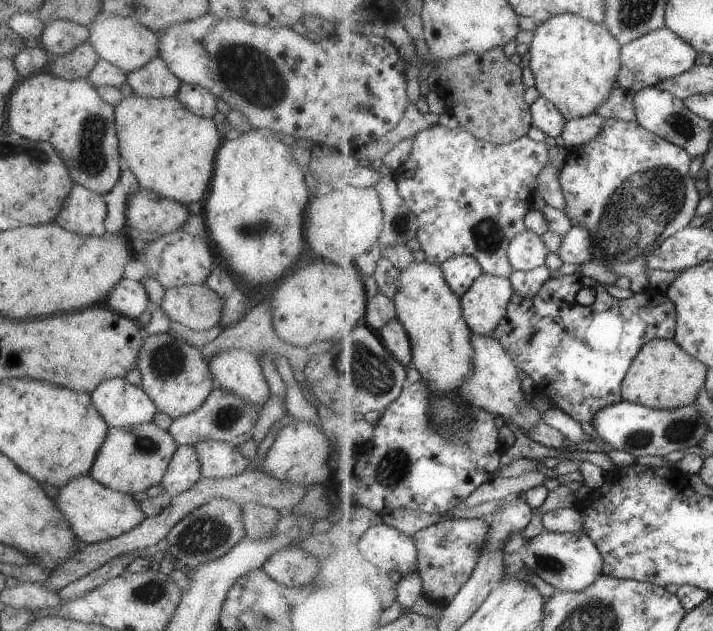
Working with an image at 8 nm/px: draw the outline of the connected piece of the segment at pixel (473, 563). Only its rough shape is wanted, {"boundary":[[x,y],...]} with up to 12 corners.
{"boundary":[[447,519],[417,532],[422,594],[444,608],[469,582],[492,524]]}

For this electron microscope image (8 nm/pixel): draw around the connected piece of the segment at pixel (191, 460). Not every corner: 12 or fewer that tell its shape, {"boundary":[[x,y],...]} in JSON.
{"boundary":[[179,445],[159,484],[174,497],[200,479],[193,445]]}

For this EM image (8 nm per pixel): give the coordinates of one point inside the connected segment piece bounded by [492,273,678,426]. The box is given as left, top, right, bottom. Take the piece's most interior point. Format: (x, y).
(580, 355)

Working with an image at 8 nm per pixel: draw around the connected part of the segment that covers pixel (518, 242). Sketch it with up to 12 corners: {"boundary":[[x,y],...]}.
{"boundary":[[524,231],[507,248],[514,271],[547,263],[549,250],[541,236]]}

